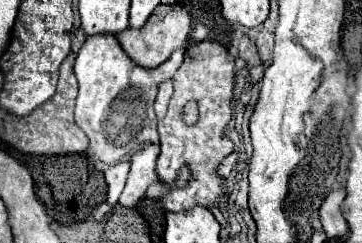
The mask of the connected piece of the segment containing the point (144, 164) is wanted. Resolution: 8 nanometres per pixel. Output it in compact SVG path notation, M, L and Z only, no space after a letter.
M159 143L143 147L141 151L131 155L131 171L127 185L121 193L119 205L137 207L137 203L147 197L147 189L153 183L161 183L157 175L157 157L159 157Z

